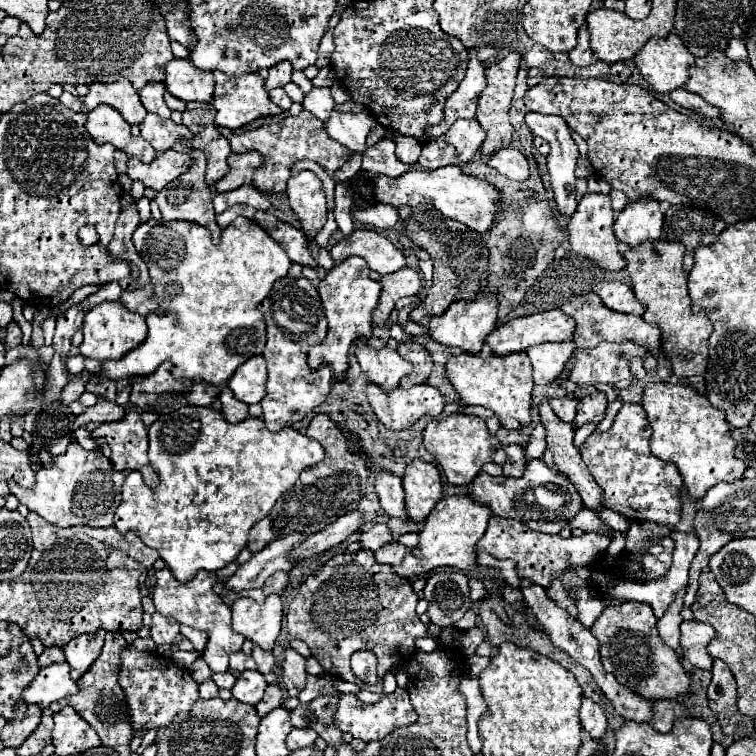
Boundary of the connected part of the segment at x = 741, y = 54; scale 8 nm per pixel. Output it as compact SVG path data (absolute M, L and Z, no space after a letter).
M732 38L728 48L726 48L726 56L730 60L746 60L746 46L740 38Z

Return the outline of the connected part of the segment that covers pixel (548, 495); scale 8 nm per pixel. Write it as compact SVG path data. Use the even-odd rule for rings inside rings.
M544 460L528 462L522 478L492 478L480 472L472 482L472 496L478 502L488 504L496 516L522 520L524 524L530 524L530 530L546 534L560 534L576 512L584 508L584 502L578 490L574 490L570 478L564 476L564 472L554 472Z

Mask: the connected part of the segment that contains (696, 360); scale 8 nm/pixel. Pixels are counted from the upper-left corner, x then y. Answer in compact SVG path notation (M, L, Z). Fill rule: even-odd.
M644 242L636 250L624 254L626 270L632 278L632 290L636 298L644 304L646 322L652 322L662 332L662 350L668 354L672 372L680 378L702 376L706 372L708 360L708 338L712 334L712 322L704 314L694 314L690 308L690 296L686 290L686 274L682 268L682 258L686 248L680 242Z

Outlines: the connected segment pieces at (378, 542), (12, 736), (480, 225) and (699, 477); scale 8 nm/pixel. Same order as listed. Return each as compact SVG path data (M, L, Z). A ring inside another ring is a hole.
M378 522L360 534L360 548L366 548L372 552L376 552L380 546L384 546L388 542L392 542L392 536L390 536L386 522Z
M30 704L24 720L6 722L6 726L2 728L2 742L10 748L18 748L32 734L32 730L36 730L36 726L40 724L40 714L42 714L42 708Z
M444 166L438 170L408 170L400 178L388 178L386 174L378 174L370 178L372 186L372 202L384 202L390 206L432 206L440 210L444 216L466 224L476 232L486 232L494 224L496 216L496 192L494 188L480 180L464 174L458 166Z
M648 384L642 406L652 426L652 454L676 464L692 500L702 500L708 488L718 482L744 478L746 464L734 456L736 442L730 438L724 412L716 410L706 396L700 396L694 388L684 384Z

